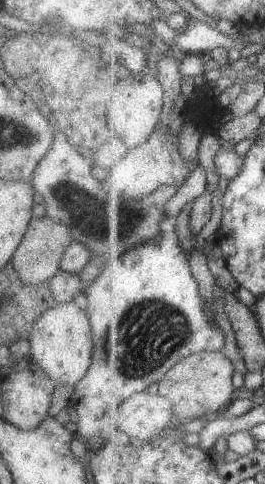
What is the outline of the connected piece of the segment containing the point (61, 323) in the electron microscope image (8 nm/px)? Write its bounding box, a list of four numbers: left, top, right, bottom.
[28,299,92,386]

